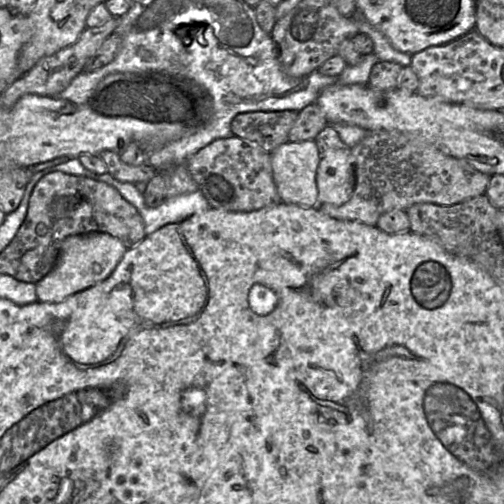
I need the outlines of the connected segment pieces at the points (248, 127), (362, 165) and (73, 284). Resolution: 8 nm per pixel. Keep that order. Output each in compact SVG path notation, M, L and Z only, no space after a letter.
M257 111L240 113L231 122L232 134L247 139L271 153L288 141L288 136L298 117L297 111Z
M370 131L350 150L355 176L355 186L350 199L339 206L314 206L324 214L339 220L376 226L382 214L392 210L405 211L414 204L455 205L485 194L491 178L466 161L442 152L424 137L410 132Z
M92 232L68 236L61 245L59 257L53 269L36 283L37 301L60 303L102 282L112 274L126 251L127 248L119 239L107 233Z

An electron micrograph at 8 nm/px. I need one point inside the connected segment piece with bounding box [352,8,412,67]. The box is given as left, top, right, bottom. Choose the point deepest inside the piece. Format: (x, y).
(383, 49)

